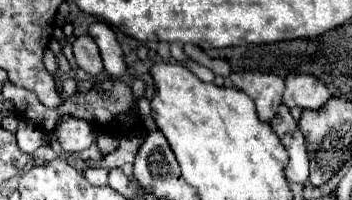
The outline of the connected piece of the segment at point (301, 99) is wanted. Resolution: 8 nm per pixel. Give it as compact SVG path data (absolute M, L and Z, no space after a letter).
M288 75L286 77L286 91L284 91L284 105L288 107L302 107L302 109L320 109L332 97L330 89L324 81L314 75Z

